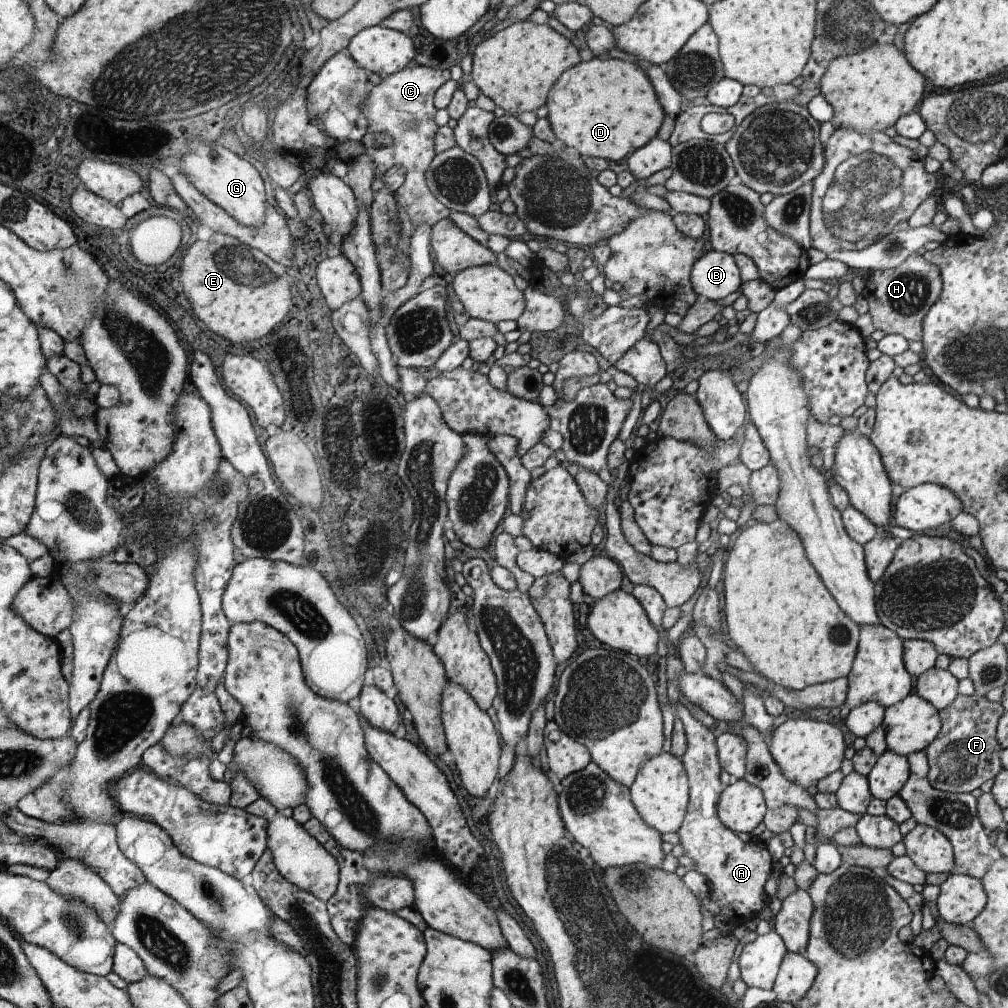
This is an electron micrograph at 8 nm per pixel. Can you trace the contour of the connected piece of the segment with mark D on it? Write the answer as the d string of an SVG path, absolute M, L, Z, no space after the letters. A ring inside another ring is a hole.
M594 56L590 61L580 62L562 73L553 86L546 105L547 119L558 143L582 156L607 161L622 160L648 145L659 133L665 120L660 98L642 66L608 56Z

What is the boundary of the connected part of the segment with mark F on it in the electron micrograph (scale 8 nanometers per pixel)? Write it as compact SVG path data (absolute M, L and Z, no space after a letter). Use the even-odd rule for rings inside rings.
M958 695L950 706L939 711L941 731L925 748L929 764L930 784L951 793L970 793L986 780L995 778L1003 769L1001 744L997 741L997 724L1005 713L1004 707L980 695Z

